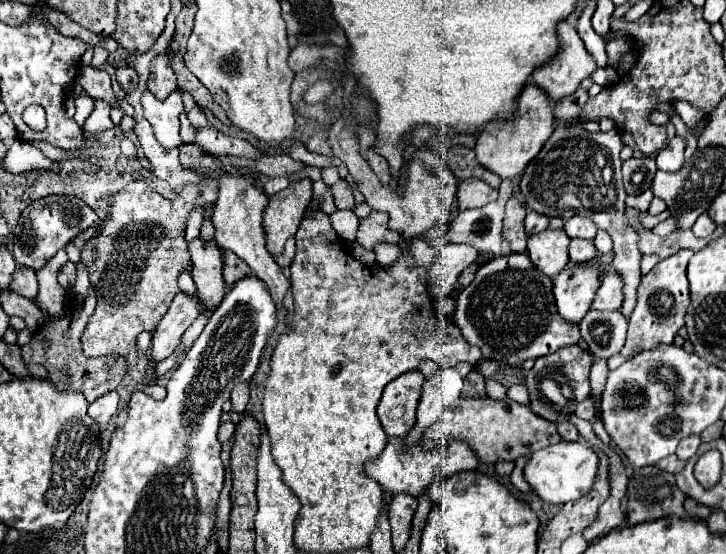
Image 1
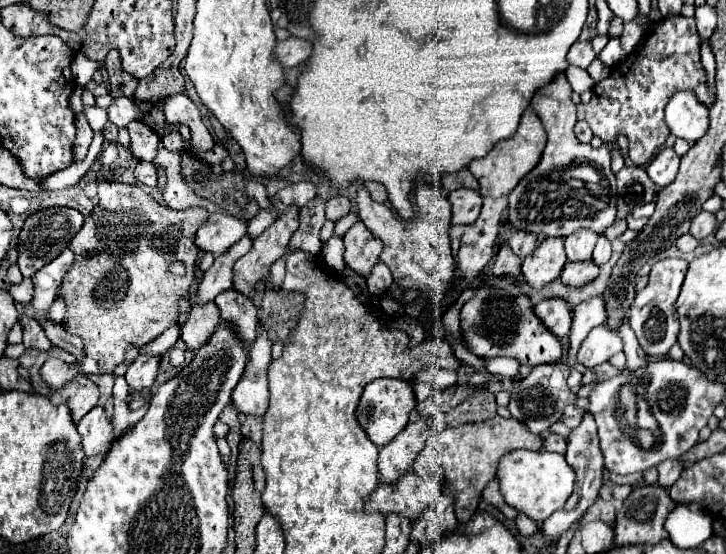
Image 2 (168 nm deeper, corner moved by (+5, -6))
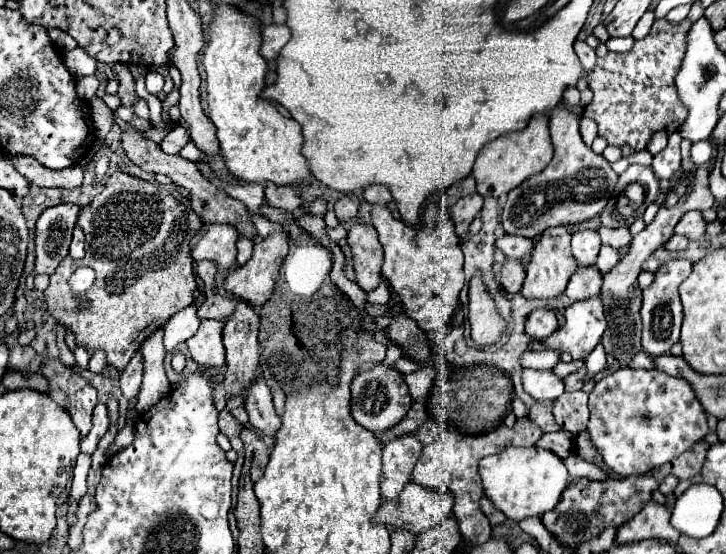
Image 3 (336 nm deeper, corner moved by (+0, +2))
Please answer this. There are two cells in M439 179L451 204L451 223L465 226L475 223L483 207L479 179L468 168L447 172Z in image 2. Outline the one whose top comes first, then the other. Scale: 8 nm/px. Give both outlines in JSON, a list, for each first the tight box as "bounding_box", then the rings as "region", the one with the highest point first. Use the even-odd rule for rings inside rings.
[{"bounding_box":[439,168,480,194],"region":[[[468,168],[460,169],[460,171],[447,172],[442,177],[439,177],[441,190],[444,194],[450,194],[451,191],[459,188],[470,188],[479,190],[480,183],[477,177],[472,175]]]},{"bounding_box":[446,188,483,226],"region":[[[459,188],[446,195],[451,204],[451,223],[468,226],[476,222],[483,207],[479,190]]]}]

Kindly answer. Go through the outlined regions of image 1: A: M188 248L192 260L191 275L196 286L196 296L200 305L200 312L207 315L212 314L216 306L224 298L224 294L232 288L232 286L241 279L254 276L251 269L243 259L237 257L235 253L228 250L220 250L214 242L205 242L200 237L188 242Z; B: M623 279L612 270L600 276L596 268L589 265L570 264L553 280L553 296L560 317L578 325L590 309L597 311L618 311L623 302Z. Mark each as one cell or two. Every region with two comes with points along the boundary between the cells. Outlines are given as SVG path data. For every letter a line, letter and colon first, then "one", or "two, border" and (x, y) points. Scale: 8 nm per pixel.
A: two, border (223, 251), (222, 278), (227, 290)
B: two, border (602, 276), (592, 298), (591, 308)

